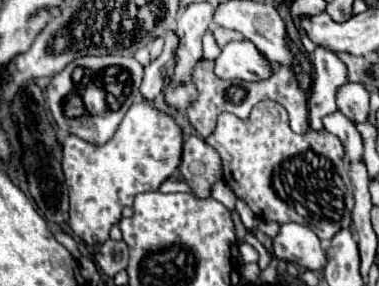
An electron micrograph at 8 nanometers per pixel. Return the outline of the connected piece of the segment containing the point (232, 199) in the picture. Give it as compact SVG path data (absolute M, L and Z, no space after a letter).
M218 181L212 185L210 189L210 197L224 203L228 209L234 209L234 203L236 203L236 195L232 193L232 189L224 183L224 181Z

